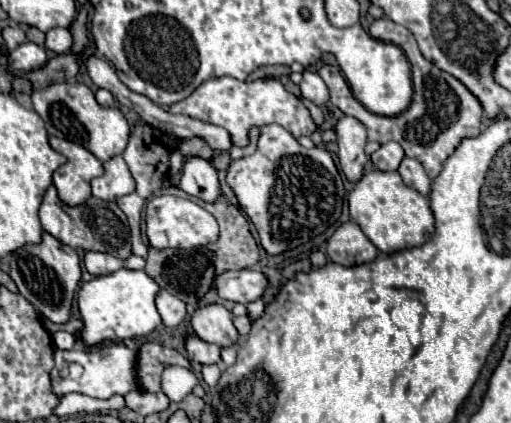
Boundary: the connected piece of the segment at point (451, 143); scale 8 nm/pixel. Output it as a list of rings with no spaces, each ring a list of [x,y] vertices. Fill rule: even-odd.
[[[381,17],[371,23],[369,35],[377,37],[379,41],[385,41],[385,43],[395,43],[407,55],[407,59],[413,67],[413,89],[415,89],[415,95],[413,95],[409,109],[397,117],[383,117],[383,115],[375,115],[375,113],[367,111],[353,97],[351,89],[345,83],[343,73],[337,67],[323,65],[319,69],[319,75],[325,81],[325,85],[329,87],[331,103],[337,105],[345,115],[359,119],[367,127],[369,141],[377,141],[377,143],[397,141],[405,149],[405,155],[417,159],[425,167],[429,179],[435,179],[443,167],[443,161],[457,149],[457,145],[463,139],[475,137],[481,133],[481,119],[483,119],[481,103],[453,75],[437,69],[431,61],[425,59],[421,55],[421,51],[417,49],[417,41],[415,41],[413,33],[409,29],[405,29],[403,25],[397,25],[391,19]]]

